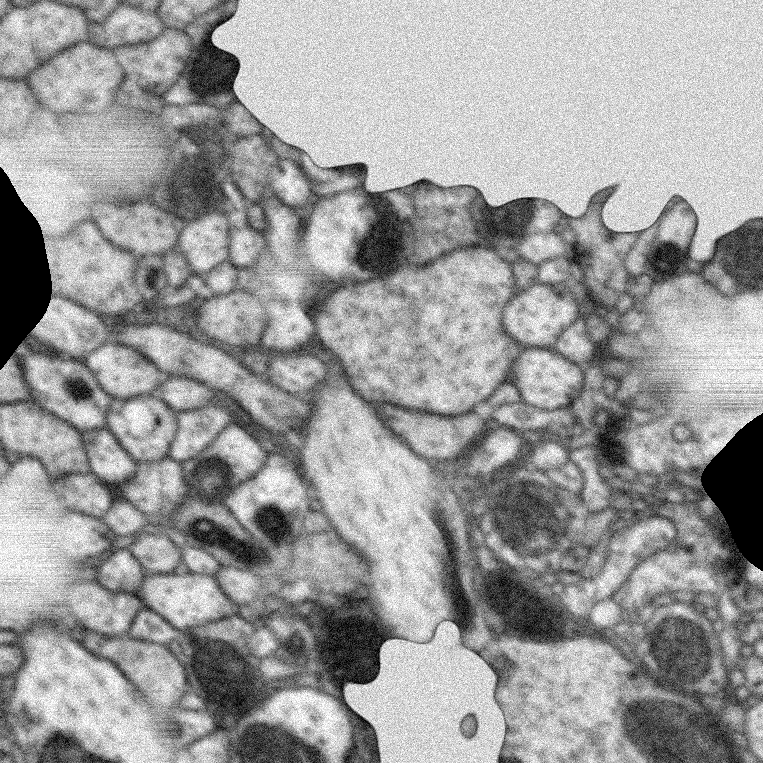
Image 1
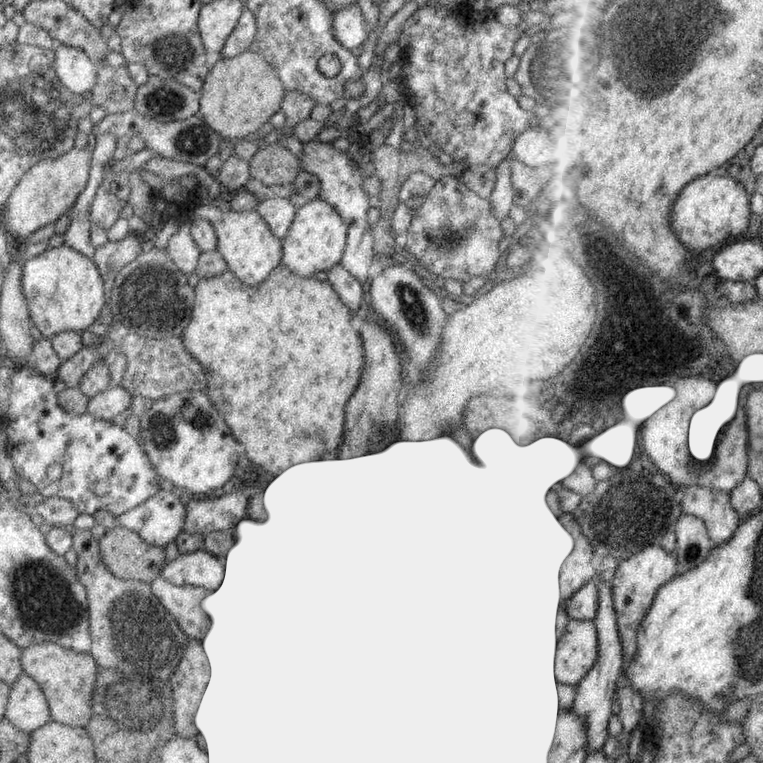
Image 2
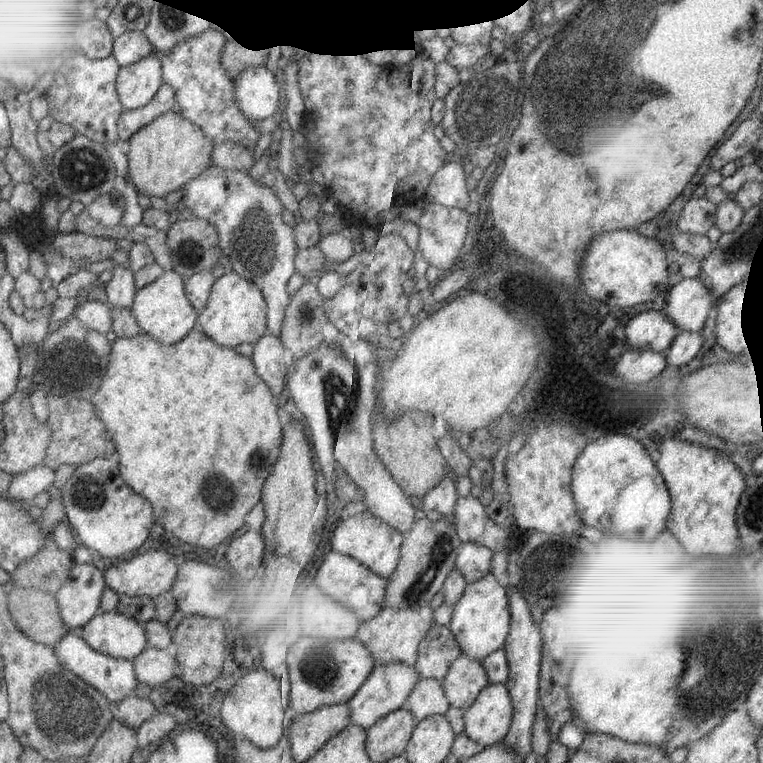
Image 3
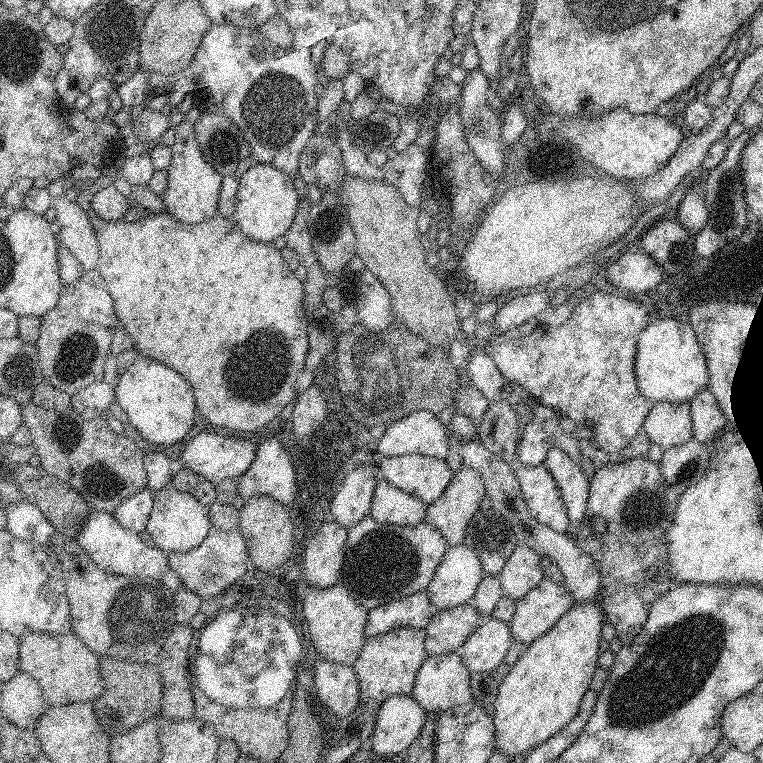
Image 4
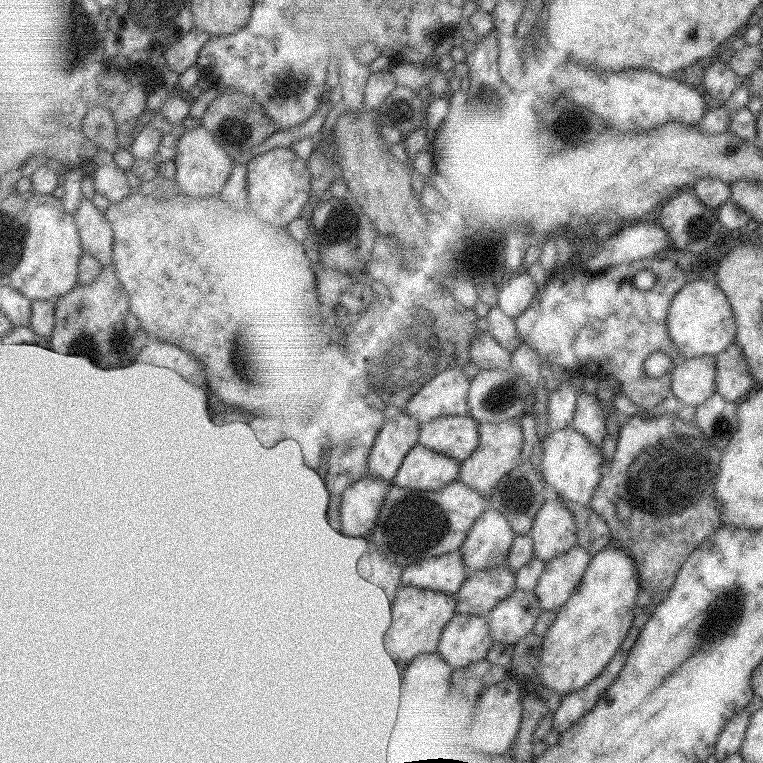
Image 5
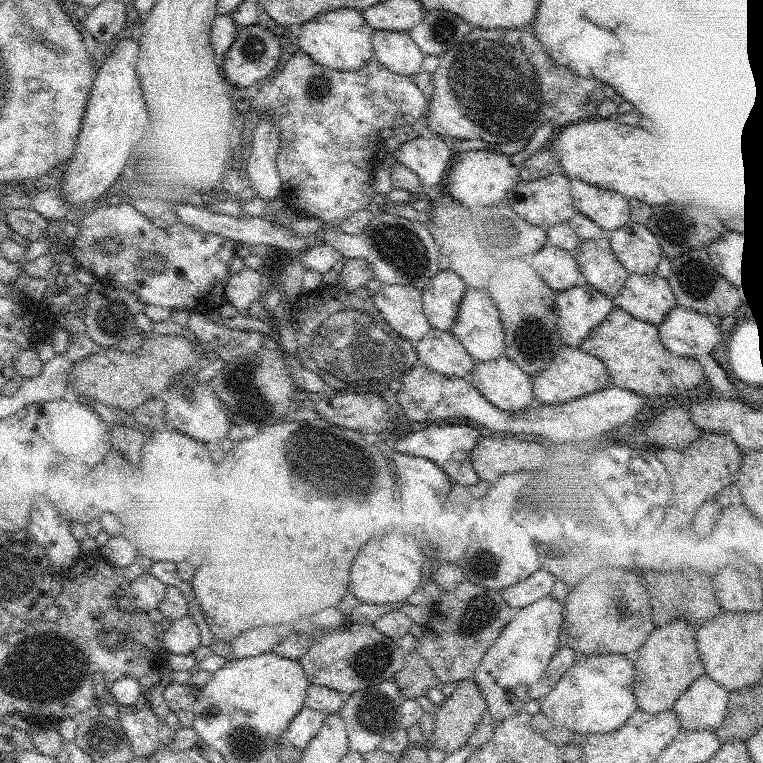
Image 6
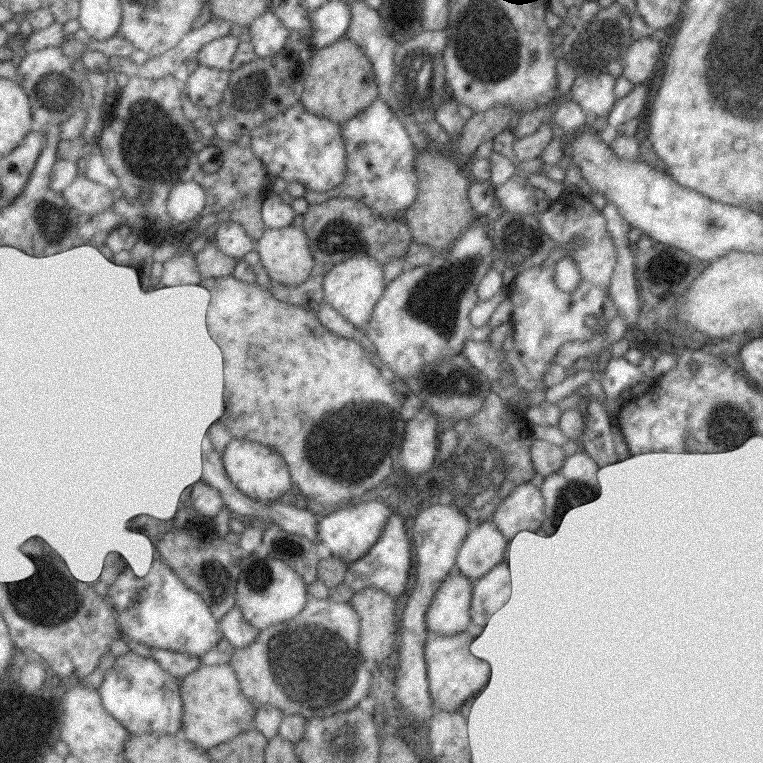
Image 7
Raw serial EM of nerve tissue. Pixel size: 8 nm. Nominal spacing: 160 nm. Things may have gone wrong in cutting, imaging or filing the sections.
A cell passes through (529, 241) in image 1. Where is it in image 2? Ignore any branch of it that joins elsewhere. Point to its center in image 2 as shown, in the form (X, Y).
(186, 252)

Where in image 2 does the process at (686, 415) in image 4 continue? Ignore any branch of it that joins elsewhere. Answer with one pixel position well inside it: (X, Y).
(713, 507)

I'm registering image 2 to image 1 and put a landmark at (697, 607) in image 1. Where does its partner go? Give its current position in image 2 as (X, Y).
(525, 57)

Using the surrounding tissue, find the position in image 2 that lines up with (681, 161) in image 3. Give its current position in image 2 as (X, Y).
(756, 98)

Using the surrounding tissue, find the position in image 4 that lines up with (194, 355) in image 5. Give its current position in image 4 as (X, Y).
(179, 375)

